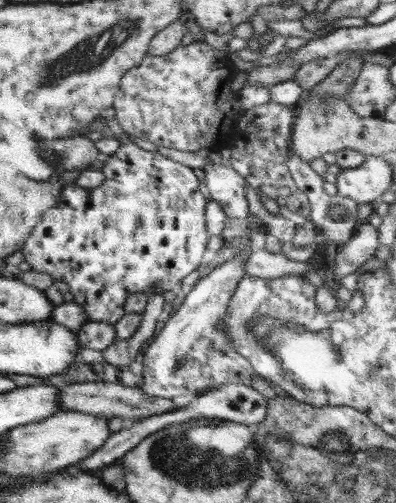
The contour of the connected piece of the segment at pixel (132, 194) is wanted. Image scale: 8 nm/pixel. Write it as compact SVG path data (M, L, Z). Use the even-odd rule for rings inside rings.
M128 142L125 145L122 144L121 149L118 149L116 153L110 154L110 159L103 163L101 171L104 174L104 183L98 185L98 187L82 188L73 183L62 189L58 203L42 214L41 220L30 232L31 236L26 238L26 245L22 247L21 252L32 270L47 273L54 280L64 281L68 285L69 292L74 296L73 301L85 311L88 321L103 321L114 324L125 314L123 305L129 295L145 293L150 297L152 295L163 295L165 291L175 291L180 287L181 281L186 275L190 275L192 271L203 267L202 258L210 235L207 232L205 220L207 200L198 189L200 183L192 168L172 161L172 159L168 159L168 157L164 157L158 152L144 151L134 143Z

